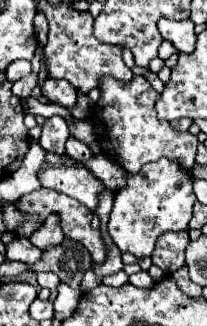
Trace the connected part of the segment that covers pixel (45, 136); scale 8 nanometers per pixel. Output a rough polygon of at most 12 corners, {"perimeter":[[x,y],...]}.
{"perimeter":[[51,117],[43,125],[39,145],[63,155],[69,139],[67,121]]}

